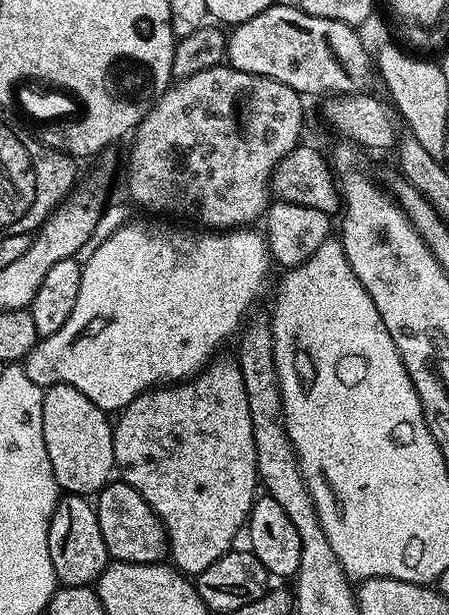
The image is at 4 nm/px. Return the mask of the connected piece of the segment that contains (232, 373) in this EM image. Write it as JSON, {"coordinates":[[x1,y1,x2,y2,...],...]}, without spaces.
{"coordinates":[[225,355,217,356,205,365,204,370,195,377,185,380,183,383,168,383,163,387,147,389,142,395,138,395,124,409,119,410,112,427,112,442,114,443,114,459,118,470,119,480,134,487,150,508,157,515,157,519,164,525,167,533,167,556,171,564,185,575,195,575,206,571,210,563,222,559,237,544,236,536,241,536,242,530,247,526,248,517,252,513,252,504,258,496,258,459,254,447,254,427,250,423,250,399,246,395,246,386,242,384,242,371,239,360,232,361]]}

